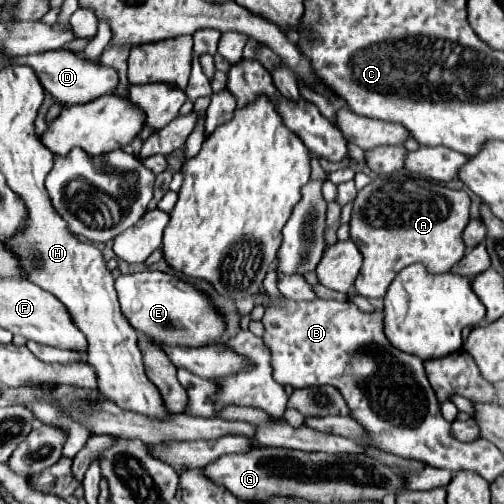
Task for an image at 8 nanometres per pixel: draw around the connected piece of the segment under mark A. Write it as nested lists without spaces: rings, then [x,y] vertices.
[[[404,172],[378,176],[358,192],[350,218],[350,238],[364,254],[362,272],[354,282],[356,292],[364,298],[384,298],[396,274],[416,262],[428,266],[428,272],[434,274],[448,272],[466,252],[462,232],[468,220],[470,198],[462,190],[450,190]]]

